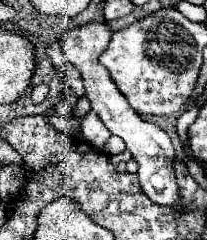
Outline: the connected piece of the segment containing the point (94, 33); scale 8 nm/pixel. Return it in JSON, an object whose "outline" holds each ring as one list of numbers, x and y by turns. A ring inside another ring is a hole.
{"outline":[[92,23,92,25,72,29,64,39,64,53,68,61,74,63,82,73,86,97,92,103,92,111,98,113,98,117,110,129,112,135,118,135,126,143,126,149,130,149,134,161,138,161,140,165,138,177,140,177,140,187,144,189,144,193,158,205,174,205,180,199,178,187,176,187,176,175,172,167,174,145,166,131,162,131,154,123,146,123,140,119,140,115,130,107,130,103,122,97,122,93,114,85,108,69,98,61,102,51,108,47,110,37,112,37,112,31,106,23]]}

